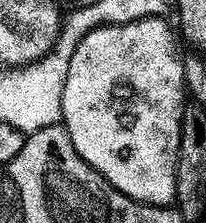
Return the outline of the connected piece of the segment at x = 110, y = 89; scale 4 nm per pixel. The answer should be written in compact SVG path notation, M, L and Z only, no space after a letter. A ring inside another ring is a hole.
M156 16L89 31L79 41L75 55L69 60L61 96L61 125L80 156L125 196L149 206L172 205L177 194L175 165L185 105L185 83L181 49L175 43L176 31L173 26L171 31L167 20ZM151 154L167 162L167 194L151 194Z

